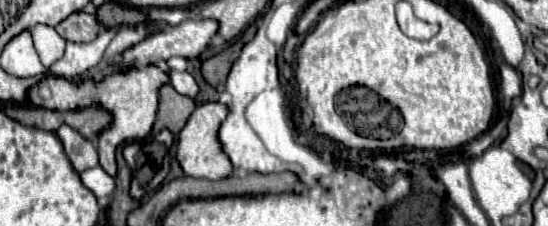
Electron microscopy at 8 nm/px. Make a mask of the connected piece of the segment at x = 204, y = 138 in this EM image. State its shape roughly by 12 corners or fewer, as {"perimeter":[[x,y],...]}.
{"perimeter":[[227,106],[193,110],[179,134],[185,176],[223,180],[233,172],[217,130]]}

